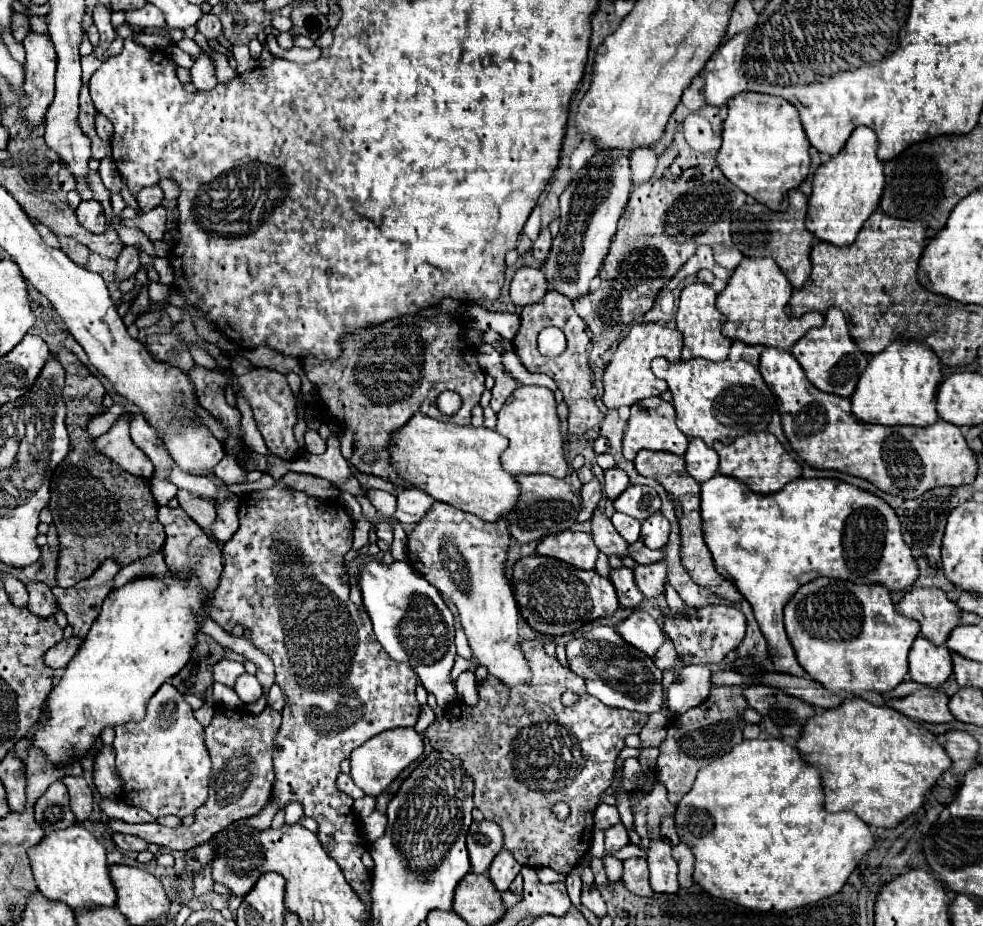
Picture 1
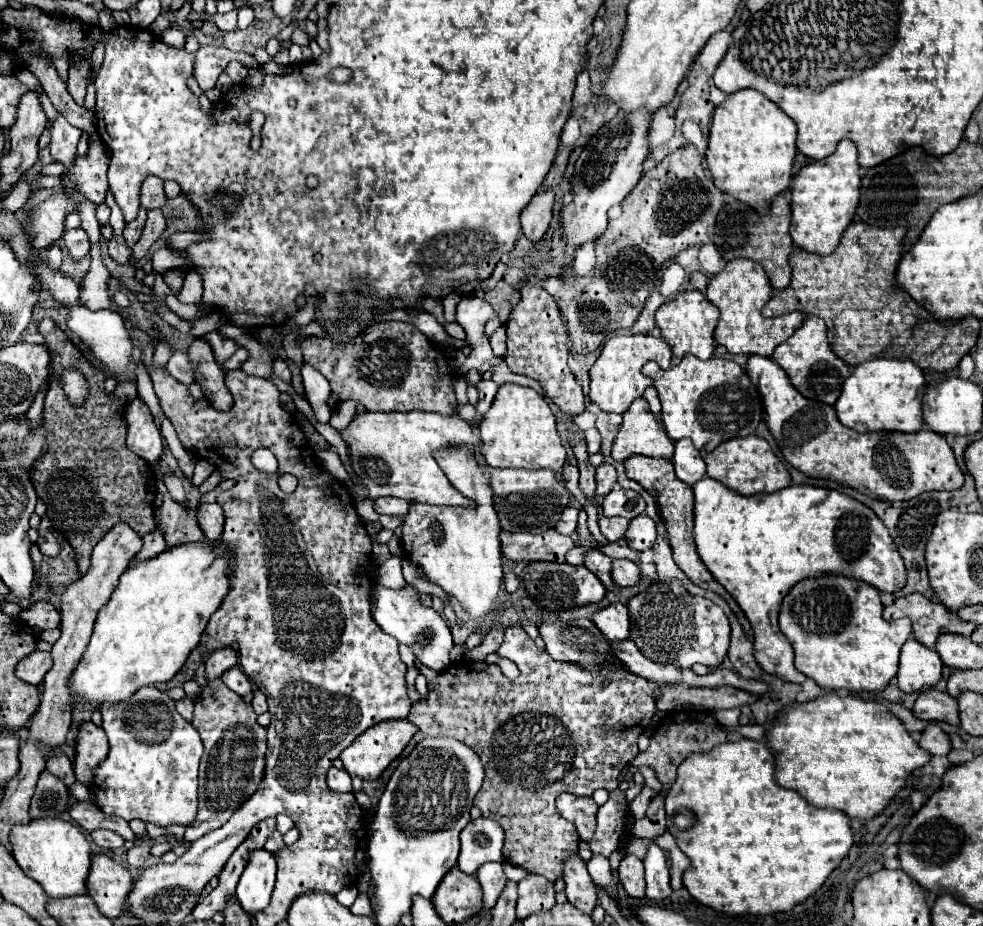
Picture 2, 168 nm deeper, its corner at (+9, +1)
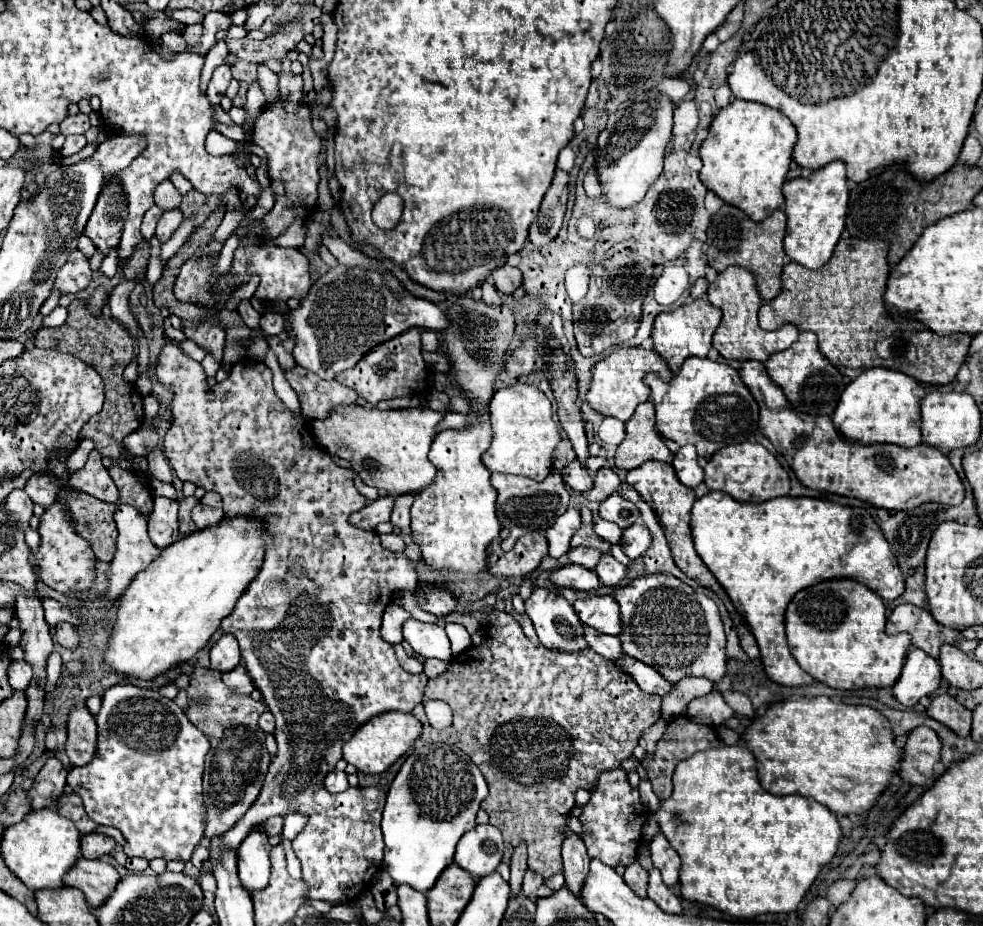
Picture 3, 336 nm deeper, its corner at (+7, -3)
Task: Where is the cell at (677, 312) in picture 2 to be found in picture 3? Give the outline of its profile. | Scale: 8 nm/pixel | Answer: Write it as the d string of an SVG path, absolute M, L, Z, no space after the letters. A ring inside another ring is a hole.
M694 300L690 304L682 304L672 312L662 312L656 316L654 320L654 328L652 328L652 342L654 342L654 350L664 358L664 362L668 364L670 372L676 374L682 366L682 362L690 356L698 356L704 358L708 354L708 350L712 348L712 334L716 332L718 324L720 324L722 312L708 304L708 300Z

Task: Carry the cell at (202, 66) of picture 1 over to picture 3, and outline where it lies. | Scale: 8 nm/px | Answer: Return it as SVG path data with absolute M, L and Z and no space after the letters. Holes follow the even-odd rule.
M222 64L222 66L218 66L218 68L214 70L212 80L210 80L210 84L208 84L208 90L206 90L206 96L208 96L210 104L214 104L214 106L220 104L220 100L222 100L226 88L228 88L228 84L230 84L230 80L232 80L230 66Z

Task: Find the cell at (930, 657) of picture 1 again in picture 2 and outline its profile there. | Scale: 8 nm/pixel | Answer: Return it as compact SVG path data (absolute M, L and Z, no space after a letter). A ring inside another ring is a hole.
M910 638L900 652L898 686L904 692L914 692L924 686L934 686L942 678L942 660L936 650L924 648L918 640Z

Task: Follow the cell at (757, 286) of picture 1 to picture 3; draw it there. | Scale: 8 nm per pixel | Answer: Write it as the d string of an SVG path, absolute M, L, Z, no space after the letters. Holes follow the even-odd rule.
M730 266L718 274L716 282L708 288L708 302L722 310L722 322L712 336L712 346L726 360L760 360L766 362L772 354L790 348L798 338L798 328L794 324L784 324L778 330L766 332L758 326L758 310L762 306L760 294L756 290L754 276L742 266Z

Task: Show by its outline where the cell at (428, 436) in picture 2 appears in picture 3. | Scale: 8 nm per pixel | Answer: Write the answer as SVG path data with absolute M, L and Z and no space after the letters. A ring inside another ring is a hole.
M350 404L334 406L324 420L314 420L312 432L326 452L330 450L332 456L348 460L364 484L390 496L398 496L406 492L420 492L434 480L436 468L428 460L428 450L436 436L436 424L442 416L442 412L432 408L380 410L370 404Z

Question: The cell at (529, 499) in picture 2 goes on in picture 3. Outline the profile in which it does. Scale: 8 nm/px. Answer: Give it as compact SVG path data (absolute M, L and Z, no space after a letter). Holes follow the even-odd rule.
M556 470L544 482L534 482L526 476L494 472L492 486L498 492L496 516L498 516L500 524L510 530L512 540L516 540L528 532L546 532L556 522L556 518L568 510L570 494L568 494L568 490Z

